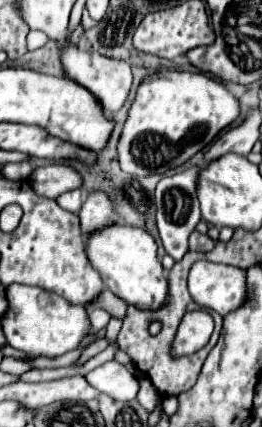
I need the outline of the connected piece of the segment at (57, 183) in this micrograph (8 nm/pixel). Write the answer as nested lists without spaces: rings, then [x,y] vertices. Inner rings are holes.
[[[65,165],[37,167],[27,179],[33,193],[47,199],[57,199],[61,193],[81,187],[81,175]]]

